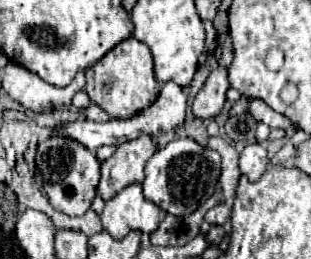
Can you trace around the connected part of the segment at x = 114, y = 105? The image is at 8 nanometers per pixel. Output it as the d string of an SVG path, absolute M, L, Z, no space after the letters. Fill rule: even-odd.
M134 37L118 43L110 53L106 53L106 57L102 57L102 61L98 61L98 65L94 65L94 69L86 71L84 91L112 119L130 119L138 115L140 111L150 107L160 93L160 83L154 75L154 61L150 49Z

